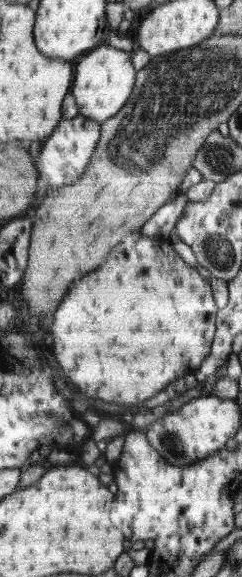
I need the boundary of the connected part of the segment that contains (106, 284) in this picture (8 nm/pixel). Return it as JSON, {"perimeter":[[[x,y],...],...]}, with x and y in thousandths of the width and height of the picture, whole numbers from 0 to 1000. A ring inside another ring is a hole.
{"perimeter":[[[562,400],[459,433],[442,461],[343,473],[326,485],[298,489],[269,513],[219,542],[219,614],[277,655],[360,686],[434,697],[574,700],[657,683],[715,662],[715,652],[731,659],[798,648],[868,619],[897,544],[872,496],[814,466],[773,461],[715,437],[698,412],[612,411]]]}

